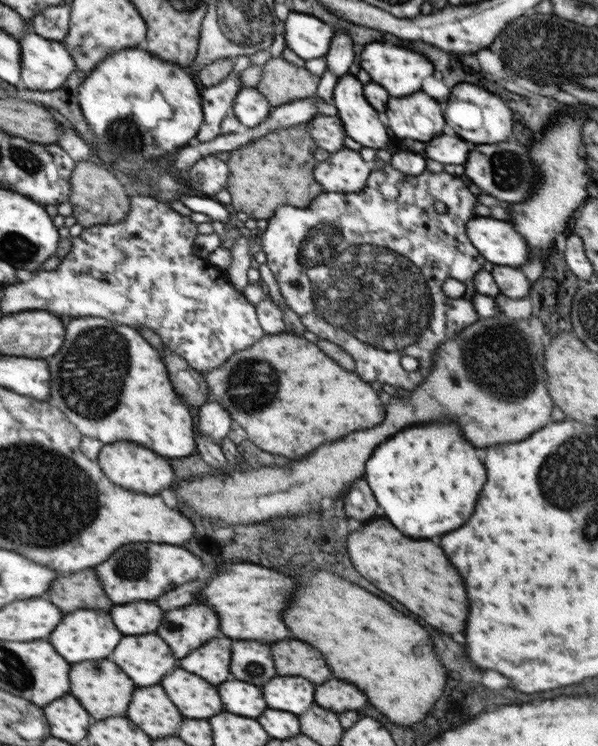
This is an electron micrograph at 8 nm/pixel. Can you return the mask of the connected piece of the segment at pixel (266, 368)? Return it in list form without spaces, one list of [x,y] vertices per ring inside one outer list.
[[[294,333],[265,334],[222,366],[202,374],[212,400],[222,403],[258,448],[290,460],[360,426],[372,428],[384,418],[382,402],[368,382],[340,368],[316,343]]]

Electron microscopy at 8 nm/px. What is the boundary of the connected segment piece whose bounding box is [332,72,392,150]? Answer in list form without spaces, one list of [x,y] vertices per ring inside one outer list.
[[[348,72],[338,78],[332,103],[352,140],[360,142],[363,148],[390,149],[392,136],[388,136],[384,122],[380,122],[380,114],[366,102],[362,84],[354,74]]]

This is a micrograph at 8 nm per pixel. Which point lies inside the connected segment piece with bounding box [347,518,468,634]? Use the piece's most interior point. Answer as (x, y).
(422, 579)

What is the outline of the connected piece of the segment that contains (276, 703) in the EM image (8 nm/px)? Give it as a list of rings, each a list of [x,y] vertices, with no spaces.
[[[276,676],[262,688],[268,708],[302,714],[314,704],[314,684],[306,678]]]

